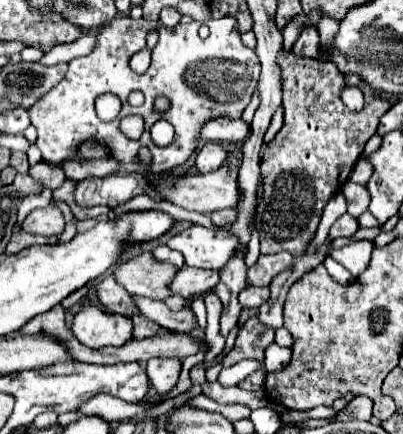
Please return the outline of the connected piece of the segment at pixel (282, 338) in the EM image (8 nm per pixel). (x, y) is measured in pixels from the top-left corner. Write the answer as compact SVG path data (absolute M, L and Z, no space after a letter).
M285 327L276 329L276 339L274 341L276 341L276 345L288 347L288 349L292 349L292 345L294 345L294 337L292 337Z

